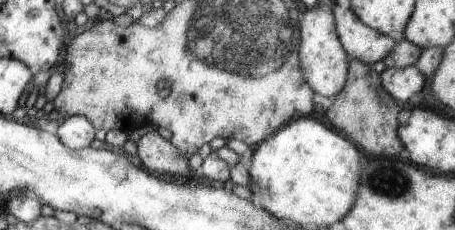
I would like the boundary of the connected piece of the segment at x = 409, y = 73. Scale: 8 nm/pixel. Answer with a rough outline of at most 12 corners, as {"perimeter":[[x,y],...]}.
{"perimeter":[[416,66],[387,67],[381,84],[407,105],[425,86]]}

